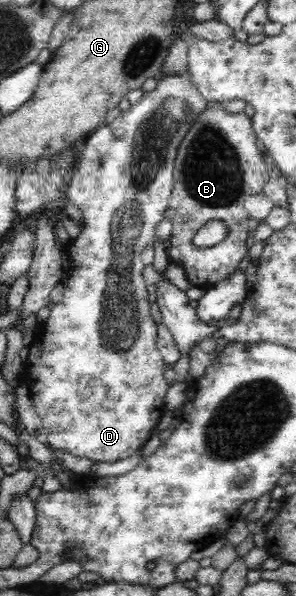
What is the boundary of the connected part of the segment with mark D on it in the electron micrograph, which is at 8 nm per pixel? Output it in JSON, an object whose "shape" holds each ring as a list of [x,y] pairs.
{"shape":[[[178,71],[178,73],[165,73],[157,77],[156,88],[148,93],[143,93],[138,103],[133,105],[128,111],[120,112],[109,126],[100,125],[93,130],[90,135],[81,143],[81,149],[78,154],[78,163],[76,171],[72,173],[70,185],[67,192],[67,198],[72,208],[82,209],[82,219],[84,220],[84,229],[70,243],[70,249],[65,249],[65,255],[70,255],[70,267],[72,268],[72,279],[64,291],[62,300],[51,305],[50,312],[45,315],[48,320],[46,325],[39,325],[38,339],[34,337],[33,342],[28,346],[24,354],[26,364],[26,385],[30,391],[30,397],[34,402],[34,408],[45,430],[47,431],[48,444],[53,451],[62,449],[62,451],[76,457],[86,458],[91,462],[114,463],[132,457],[140,452],[143,445],[156,434],[156,428],[161,423],[165,408],[165,395],[168,390],[168,383],[164,379],[164,368],[166,362],[156,347],[156,325],[157,322],[150,314],[150,305],[148,302],[148,290],[146,290],[146,281],[142,276],[145,267],[141,260],[141,253],[146,245],[154,242],[154,227],[160,223],[164,211],[169,208],[173,187],[173,171],[175,168],[175,159],[177,149],[181,141],[186,137],[188,130],[192,127],[196,118],[204,113],[208,107],[208,101],[197,91],[197,87],[189,79],[189,71]]]}

